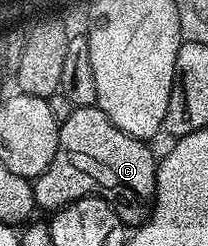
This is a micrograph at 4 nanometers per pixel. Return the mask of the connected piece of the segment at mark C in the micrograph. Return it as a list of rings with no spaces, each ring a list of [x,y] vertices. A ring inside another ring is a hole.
[[[94,105],[76,107],[68,119],[58,126],[58,146],[56,155],[52,155],[52,163],[38,177],[33,178],[34,204],[39,210],[57,211],[70,205],[81,197],[103,197],[116,211],[116,215],[127,227],[143,225],[150,215],[154,203],[154,188],[158,174],[158,161],[152,155],[149,144],[145,140],[120,131],[104,115],[104,111]]]

